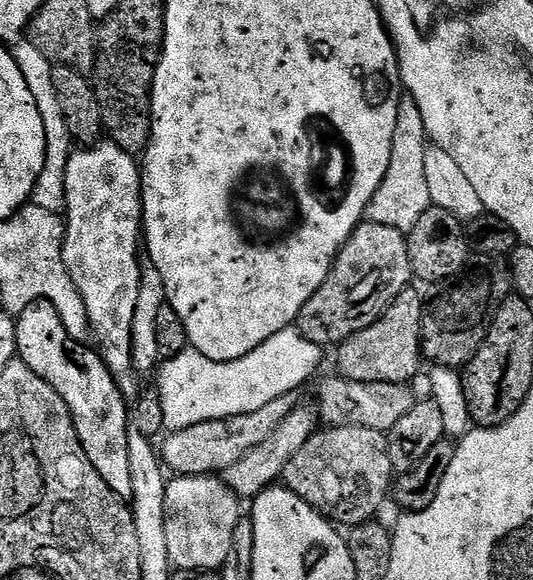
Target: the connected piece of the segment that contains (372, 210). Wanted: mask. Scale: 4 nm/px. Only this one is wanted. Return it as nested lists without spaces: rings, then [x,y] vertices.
[[[411,97],[401,98],[398,125],[394,129],[390,153],[390,169],[386,169],[386,177],[382,177],[382,185],[378,185],[366,212],[371,222],[390,225],[407,233],[414,229],[414,225],[418,225],[418,217],[422,217],[422,213],[426,213],[433,206],[429,186],[426,185],[425,158],[428,147],[418,105]]]

